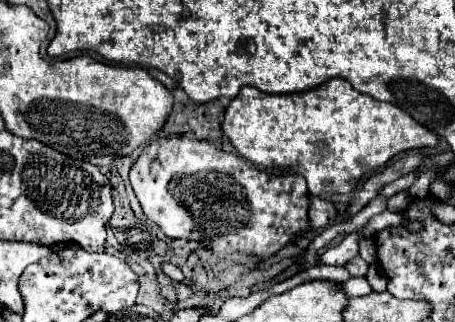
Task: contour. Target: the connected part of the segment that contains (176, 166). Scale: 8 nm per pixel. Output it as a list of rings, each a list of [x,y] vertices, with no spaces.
[[[157,137],[131,167],[129,181],[145,217],[153,221],[163,235],[171,239],[181,237],[189,241],[199,241],[209,251],[213,251],[215,257],[245,253],[249,257],[255,257],[257,261],[265,261],[273,257],[281,247],[285,247],[293,233],[309,229],[309,191],[305,185],[305,177],[297,173],[275,175],[269,171],[261,171],[249,165],[249,161],[245,161],[243,157],[227,153],[207,141]]]

